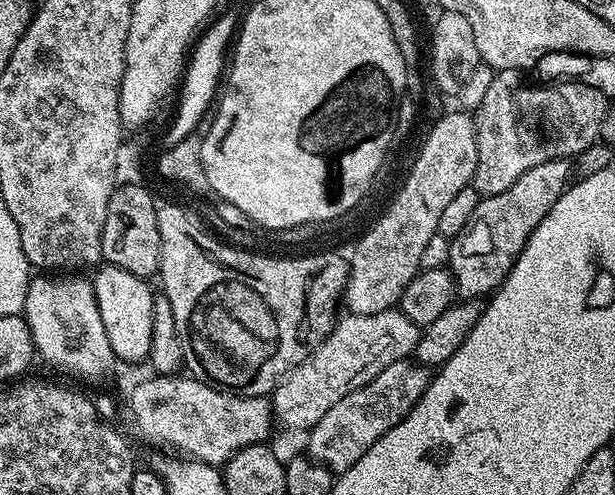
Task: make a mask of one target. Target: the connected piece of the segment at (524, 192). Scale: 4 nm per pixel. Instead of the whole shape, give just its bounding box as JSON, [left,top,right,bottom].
[446,159,573,300]

